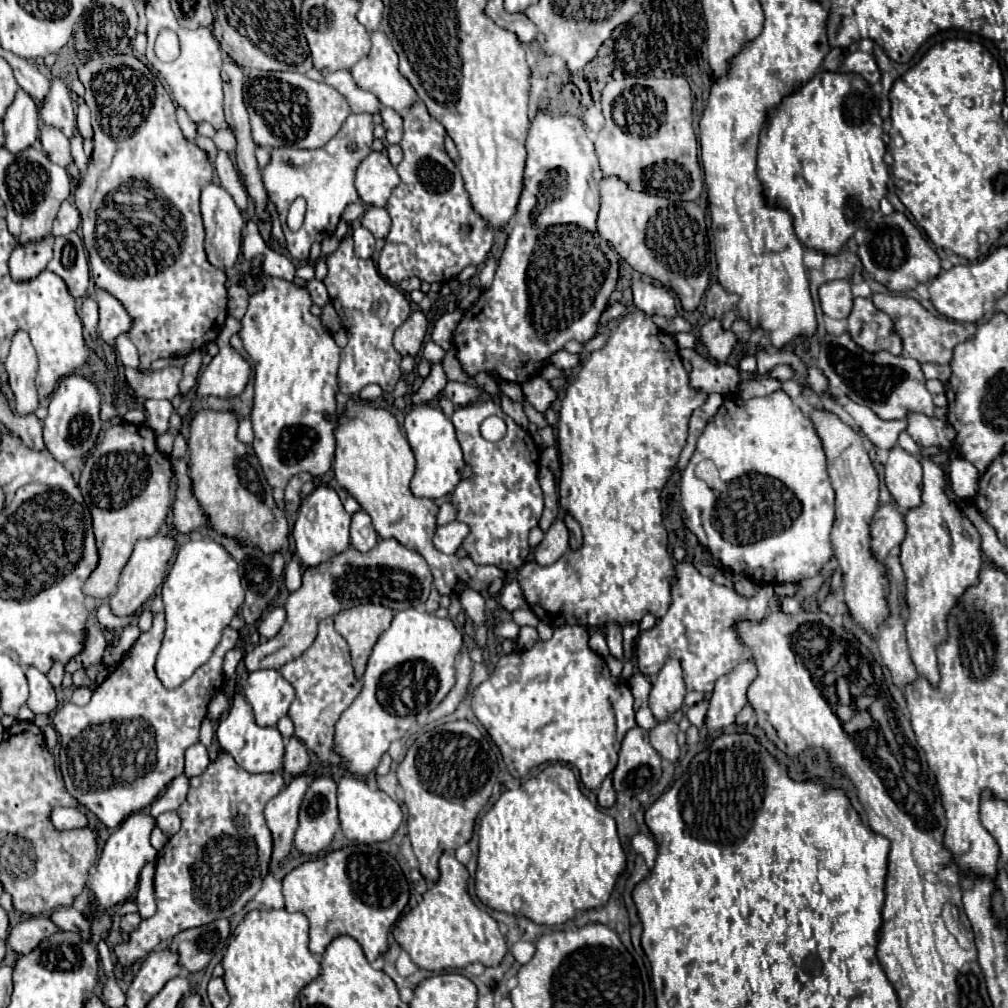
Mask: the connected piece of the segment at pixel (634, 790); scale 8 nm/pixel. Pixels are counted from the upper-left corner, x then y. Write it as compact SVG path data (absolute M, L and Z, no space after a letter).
M633 727L623 739L619 763L613 771L613 787L617 793L633 797L659 781L661 755L651 747L647 733L641 727Z

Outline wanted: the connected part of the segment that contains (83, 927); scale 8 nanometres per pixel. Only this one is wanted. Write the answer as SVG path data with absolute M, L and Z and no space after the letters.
M73 907L57 909L57 911L53 911L53 913L51 913L51 917L49 917L49 919L51 919L59 929L65 929L65 931L75 929L75 931L79 931L79 933L81 933L81 937L83 937L83 939L91 937L87 919L85 919L77 909L73 909Z

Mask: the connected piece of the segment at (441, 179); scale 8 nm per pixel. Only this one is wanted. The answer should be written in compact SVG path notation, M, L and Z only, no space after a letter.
M415 101L403 115L403 161L397 165L401 183L393 189L385 209L393 219L391 233L377 261L379 273L397 285L403 279L419 277L427 283L447 283L467 265L485 263L493 245L493 231L475 217L457 165L445 151L445 129L427 113L423 101Z

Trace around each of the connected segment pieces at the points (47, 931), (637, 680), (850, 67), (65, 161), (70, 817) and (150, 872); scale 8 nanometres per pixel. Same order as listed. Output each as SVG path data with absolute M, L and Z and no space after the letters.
M29 917L25 921L19 921L17 925L11 927L9 937L7 937L7 947L11 947L15 953L23 955L35 949L43 937L49 937L55 933L57 927L51 925L47 917Z
M637 673L631 679L631 691L633 691L633 697L635 697L635 709L639 709L647 701L647 697L649 697L651 681L643 673Z
M863 51L845 55L841 67L843 67L843 73L859 73L869 85L873 85L881 79L881 73L879 73L879 67L875 65L873 55L863 53Z
M43 125L39 141L43 145L43 151L47 153L47 157L53 163L67 167L73 161L71 153L69 153L69 141L67 141L67 137L63 137L63 133L59 133L59 129L55 129L51 125Z
M55 807L51 811L51 823L55 829L79 829L87 825L87 817L77 807Z
M147 863L141 871L139 887L137 887L137 897L135 903L139 907L141 919L149 919L155 913L155 899L153 899L153 875L155 875L155 865Z

